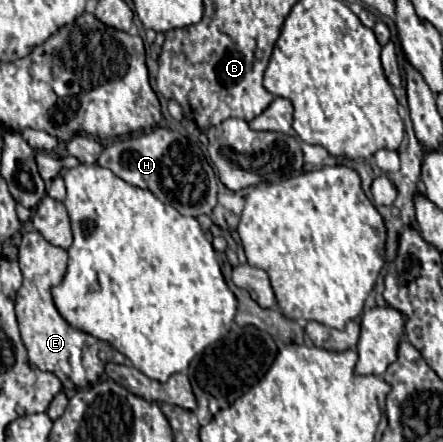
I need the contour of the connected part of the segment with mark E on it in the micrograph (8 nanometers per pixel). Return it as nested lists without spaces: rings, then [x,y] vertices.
[[[26,232],[22,236],[20,270],[24,274],[22,288],[16,296],[16,316],[20,324],[20,334],[28,350],[28,358],[40,370],[48,370],[60,378],[64,390],[76,392],[80,388],[94,386],[104,374],[104,362],[98,358],[98,340],[86,332],[72,328],[56,310],[52,302],[52,288],[64,280],[68,254],[62,248],[52,246],[38,232]]]

